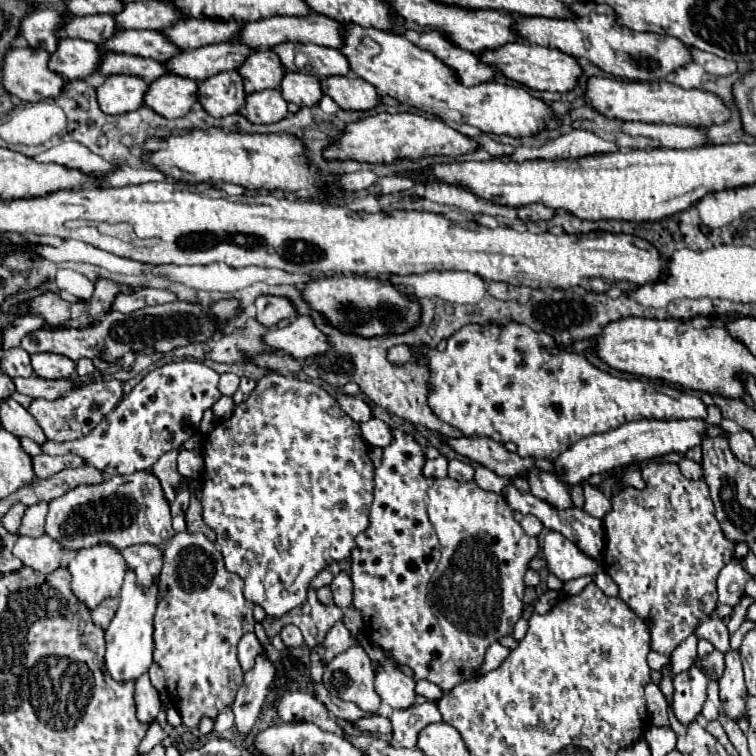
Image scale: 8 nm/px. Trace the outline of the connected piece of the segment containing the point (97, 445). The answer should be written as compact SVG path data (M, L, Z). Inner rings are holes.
M197 361L169 363L149 371L139 385L81 441L71 443L43 443L43 453L61 456L66 451L77 453L85 463L109 475L127 475L151 467L163 453L179 449L199 427L203 411L219 397L219 375Z

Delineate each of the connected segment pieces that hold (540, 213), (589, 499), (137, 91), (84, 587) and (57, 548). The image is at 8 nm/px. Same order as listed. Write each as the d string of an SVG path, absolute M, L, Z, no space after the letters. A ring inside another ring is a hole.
M533 203L531 207L519 207L517 215L523 221L541 221L541 219L551 219L555 211L551 211L549 207L543 207L541 203Z
M585 483L583 485L583 509L591 515L591 517L597 517L597 519L603 519L603 515L611 509L611 501L601 493L597 491L591 483Z
M109 75L97 89L97 103L107 115L121 115L141 107L147 83L133 75Z
M95 545L89 549L79 549L77 555L69 561L69 573L71 573L71 591L75 597L87 605L89 611L93 611L103 599L117 597L123 585L125 577L125 561L121 553L109 545Z
M19 535L13 555L23 561L23 565L33 567L39 573L51 573L59 567L63 567L63 559L69 551L63 547L63 543L55 543L49 535L43 537L23 537Z

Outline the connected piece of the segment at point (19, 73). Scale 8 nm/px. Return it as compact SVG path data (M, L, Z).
M31 47L11 49L1 69L3 89L21 101L55 99L63 89L63 79L61 75L49 71L47 59L47 51Z

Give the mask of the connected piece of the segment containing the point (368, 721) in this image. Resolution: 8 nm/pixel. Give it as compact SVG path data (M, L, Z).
M373 713L369 717L363 717L355 723L361 731L365 733L375 733L375 735L385 735L385 733L391 733L391 721L389 717L383 717L379 713Z

